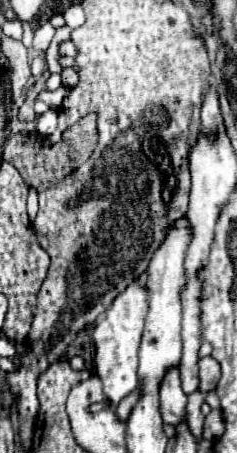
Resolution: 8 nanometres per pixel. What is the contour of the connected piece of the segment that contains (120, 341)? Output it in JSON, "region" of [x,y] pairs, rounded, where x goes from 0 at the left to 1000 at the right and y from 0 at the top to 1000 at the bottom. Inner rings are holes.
{"region":[[[561,623],[519,649],[485,658],[468,680],[443,693],[426,693],[426,702],[409,702],[401,711],[384,746],[409,768],[401,773],[409,830],[435,843],[435,865],[451,883],[477,892],[511,887],[582,850],[582,775],[612,693],[620,693],[620,640]]]}

